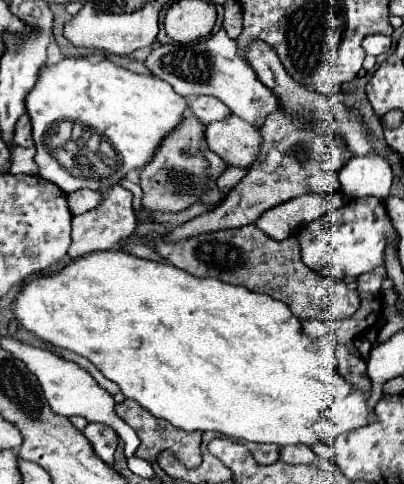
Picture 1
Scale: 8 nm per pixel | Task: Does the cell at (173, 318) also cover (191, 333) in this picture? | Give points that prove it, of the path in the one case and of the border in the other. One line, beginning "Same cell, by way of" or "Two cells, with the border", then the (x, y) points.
Same cell, by way of (179, 330)

